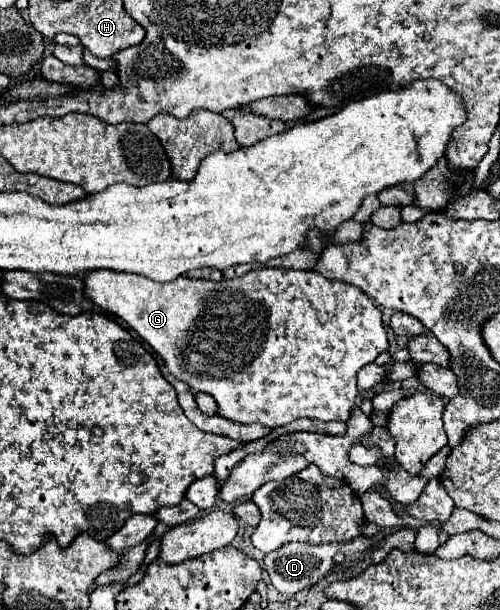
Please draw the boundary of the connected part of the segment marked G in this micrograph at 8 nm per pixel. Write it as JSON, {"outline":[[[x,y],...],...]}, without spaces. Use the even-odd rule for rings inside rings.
{"outline":[[[261,267],[261,269],[253,269],[253,271],[245,273],[243,277],[223,279],[219,283],[203,281],[203,279],[189,279],[189,277],[177,277],[175,281],[169,281],[169,283],[155,283],[143,275],[111,273],[111,271],[87,273],[83,279],[85,279],[87,297],[95,305],[99,305],[101,309],[123,319],[133,331],[137,331],[153,347],[155,353],[161,355],[161,359],[165,361],[171,375],[185,381],[197,393],[211,395],[217,401],[217,407],[219,407],[217,413],[235,423],[261,423],[261,425],[267,425],[273,429],[273,427],[287,425],[301,417],[309,417],[309,419],[317,419],[317,421],[347,421],[347,417],[351,417],[351,409],[353,409],[355,397],[359,393],[357,391],[357,371],[361,367],[373,363],[377,359],[377,355],[387,351],[387,347],[389,347],[387,333],[381,323],[381,309],[361,289],[355,289],[349,283],[329,281],[323,275],[319,275],[317,271]]]}

